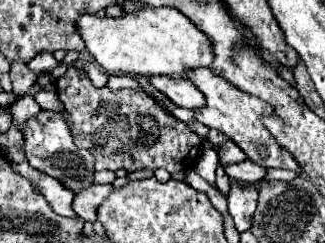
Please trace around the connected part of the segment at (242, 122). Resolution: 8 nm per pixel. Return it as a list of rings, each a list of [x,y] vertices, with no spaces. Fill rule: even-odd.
[[[199,67],[199,71],[191,71],[191,75],[187,75],[187,79],[193,81],[199,87],[199,91],[203,91],[203,95],[207,99],[207,107],[201,113],[195,113],[195,119],[199,123],[203,123],[203,125],[207,125],[211,129],[223,131],[257,165],[263,165],[263,167],[283,167],[283,169],[291,169],[295,173],[303,173],[299,163],[289,155],[289,151],[279,147],[275,137],[263,125],[263,117],[269,117],[269,113],[273,113],[269,103],[263,103],[261,99],[243,93],[239,87],[235,87],[227,79],[215,75],[207,67]]]

